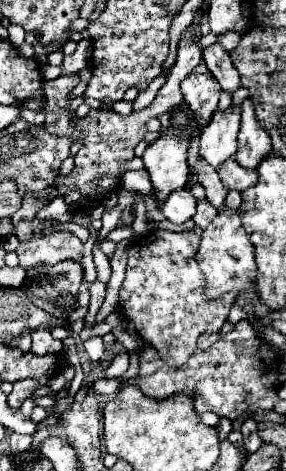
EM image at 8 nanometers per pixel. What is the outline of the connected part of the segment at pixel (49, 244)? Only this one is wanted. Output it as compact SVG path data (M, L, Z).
M50 231L20 243L16 255L24 269L38 264L55 265L68 259L82 263L82 241L70 231Z

